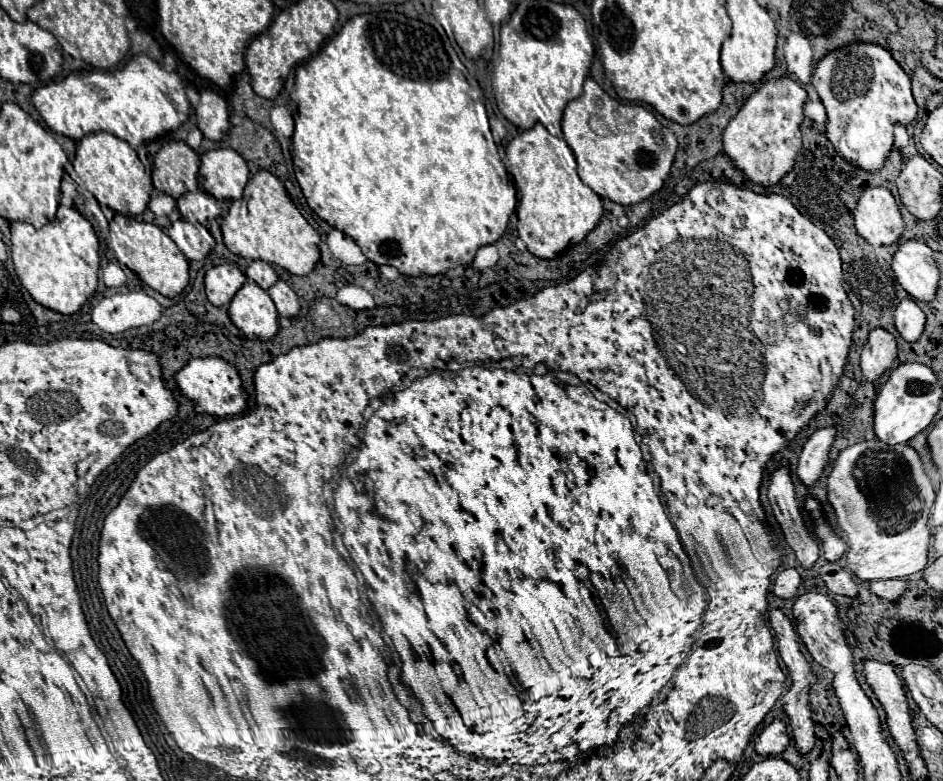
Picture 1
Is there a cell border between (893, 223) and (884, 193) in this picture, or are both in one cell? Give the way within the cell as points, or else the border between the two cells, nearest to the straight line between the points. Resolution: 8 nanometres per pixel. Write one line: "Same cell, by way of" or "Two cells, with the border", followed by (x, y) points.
Same cell, by way of (893, 208)

